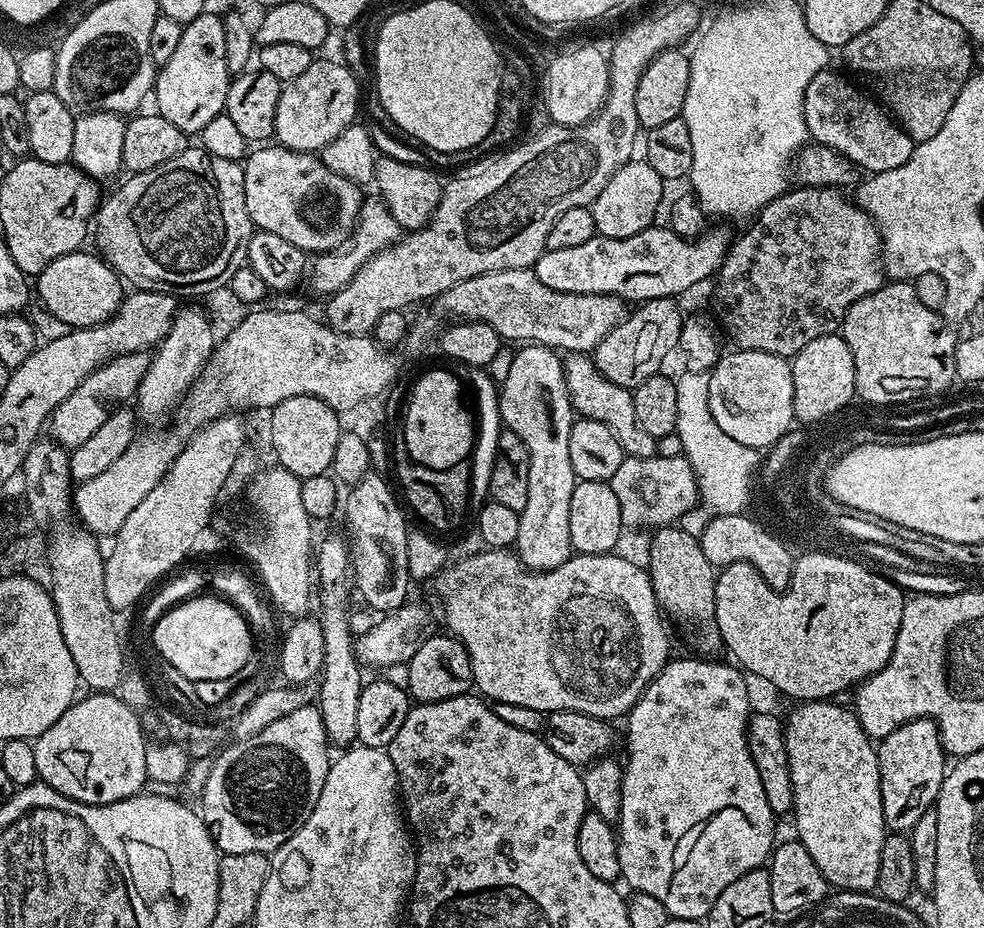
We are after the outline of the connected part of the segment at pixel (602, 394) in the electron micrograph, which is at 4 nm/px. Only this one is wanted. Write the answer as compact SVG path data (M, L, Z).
M572 354L565 359L564 377L573 411L579 417L609 425L611 432L618 438L619 445L622 446L625 455L634 457L657 455L657 437L646 433L646 430L637 424L631 389L620 387L616 383L604 379L596 365L592 363L591 357L584 354Z

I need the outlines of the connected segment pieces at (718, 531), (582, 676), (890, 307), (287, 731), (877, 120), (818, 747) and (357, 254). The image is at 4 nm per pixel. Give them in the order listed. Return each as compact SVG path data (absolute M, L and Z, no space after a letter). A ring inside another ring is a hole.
M748 514L716 517L702 530L699 541L702 551L716 570L746 562L762 574L762 578L774 591L784 592L792 581L792 565L794 555L772 532L767 532L756 520L751 520Z
M489 548L480 550L477 556L468 556L465 560L449 563L435 577L436 596L444 607L444 624L449 633L466 646L466 654L470 654L472 667L472 683L481 697L500 704L513 704L516 708L529 708L532 712L547 714L558 710L581 712L587 716L597 716L600 720L611 721L612 716L623 717L638 702L638 698L646 690L651 680L664 669L670 659L668 653L668 632L664 629L665 617L661 607L656 603L655 591L651 586L651 578L643 567L640 568L632 560L624 556L616 556L612 552L602 554L574 554L562 566L551 568L545 572L529 570L516 555L515 551L506 548Z
M885 282L881 288L874 290L874 294L866 294L866 298L858 298L858 302L854 302L854 306L850 306L850 310L844 319L842 335L845 342L850 346L850 350L854 354L854 374L856 375L856 396L864 399L863 403L868 406L891 406L899 400L908 400L911 396L932 396L935 392L944 392L956 380L956 346L958 336L952 333L953 325L945 320L940 312L930 310L926 306L922 306L922 302L918 302L918 294L915 287L908 282Z
M307 704L286 714L286 718L278 718L278 722L270 722L266 730L258 730L258 734L245 736L235 742L237 744L229 743L211 761L202 789L204 823L208 825L212 841L223 855L271 854L278 846L282 846L282 842L286 842L286 838L296 833L306 818L310 818L310 810L314 810L314 802L318 802L318 794L322 794L322 782L326 782L330 763L326 726L322 722L319 707Z
M825 70L810 78L810 86L806 86L804 95L804 121L808 127L808 135L815 143L824 144L835 152L850 154L853 161L864 160L865 173L895 170L910 158L914 141L907 132L896 123L895 119L871 95L863 96L844 76L833 70Z
M831 699L827 700L806 700L795 705L796 708L784 720L784 737L786 738L786 758L790 762L790 782L794 786L794 802L792 803L792 812L796 816L796 832L795 835L802 842L802 846L806 846L806 850L810 850L810 858L814 858L814 862L818 862L818 870L822 870L822 874L828 880L829 885L835 886L837 889L852 889L858 892L868 892L875 889L876 879L878 878L878 866L882 858L882 846L886 829L884 826L884 815L882 814L882 790L880 789L880 767L878 766L878 758L876 757L877 745L871 736L866 734L866 730L862 730L862 726L858 722L855 711L851 707L843 708L840 704L832 704Z
M379 198L373 200L365 199L360 206L358 223L348 243L340 248L335 248L333 252L326 252L315 257L311 261L310 267L306 272L306 284L309 284L318 295L323 298L330 298L338 290L342 290L358 274L358 270L374 254L378 254L389 244L395 244L402 235L402 229L396 225L390 210L385 206L384 201Z

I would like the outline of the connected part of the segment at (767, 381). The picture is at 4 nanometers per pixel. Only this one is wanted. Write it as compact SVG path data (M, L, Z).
M758 350L731 351L725 351L707 373L710 413L723 433L735 441L766 450L778 443L796 420L791 363L778 354Z

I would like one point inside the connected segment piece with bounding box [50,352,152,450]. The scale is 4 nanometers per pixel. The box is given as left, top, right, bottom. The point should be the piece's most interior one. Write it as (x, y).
(95, 398)

